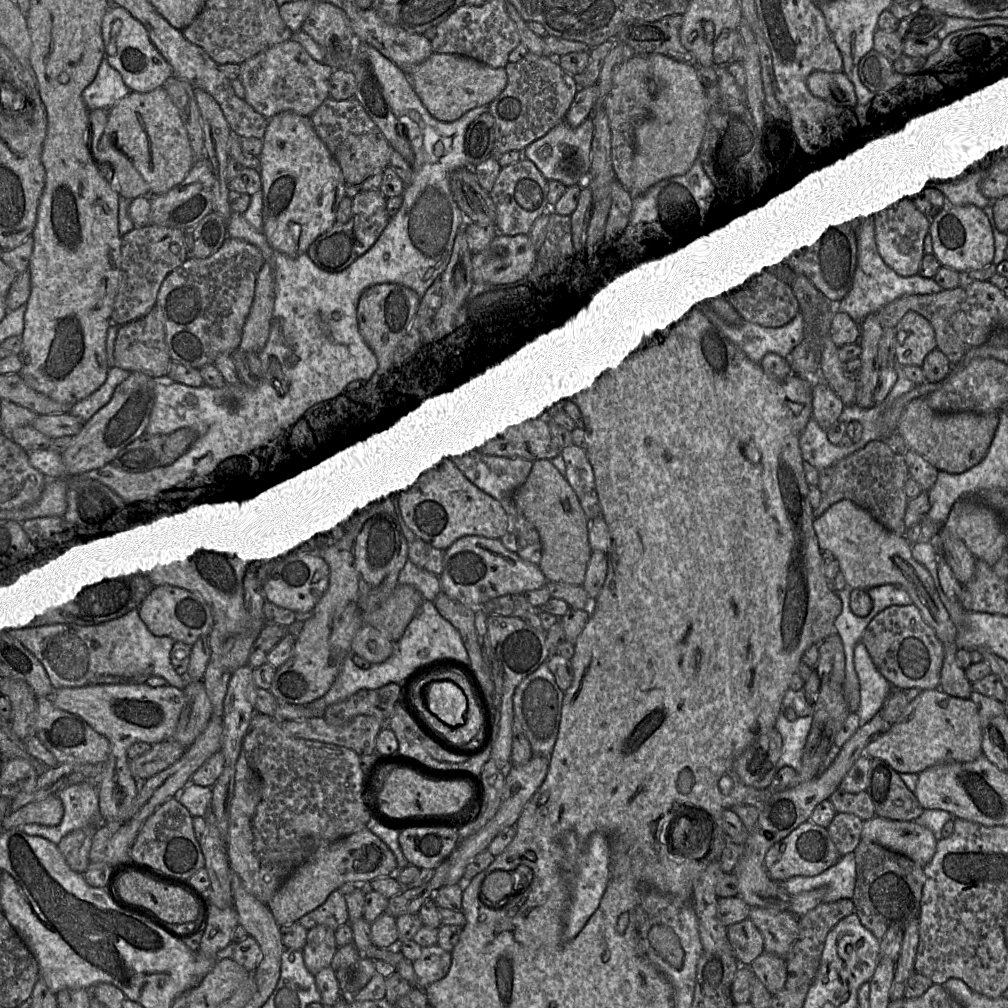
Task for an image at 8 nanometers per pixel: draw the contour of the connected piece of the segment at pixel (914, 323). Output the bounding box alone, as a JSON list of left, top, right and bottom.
[895,311,936,367]

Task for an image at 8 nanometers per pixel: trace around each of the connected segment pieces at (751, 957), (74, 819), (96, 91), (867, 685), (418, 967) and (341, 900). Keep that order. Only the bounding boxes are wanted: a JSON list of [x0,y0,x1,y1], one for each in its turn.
[[727,919,764,966],[16,780,102,844],[82,57,130,110],[854,641,893,726],[413,945,451,988],[298,890,348,931]]

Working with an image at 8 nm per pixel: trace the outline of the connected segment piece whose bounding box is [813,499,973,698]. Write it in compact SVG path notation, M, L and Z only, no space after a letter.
M843 499L831 505L813 521L820 549L831 552L839 562L849 589L868 590L884 584L900 584L907 591L921 614L922 619L934 629L944 648L939 689L958 698L970 698L972 683L965 670L956 660L958 647L955 639L957 629L941 601L930 572L912 556L912 544L880 524L867 510L850 500Z

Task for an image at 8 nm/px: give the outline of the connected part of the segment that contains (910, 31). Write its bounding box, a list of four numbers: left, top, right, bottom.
[897,8,947,43]

